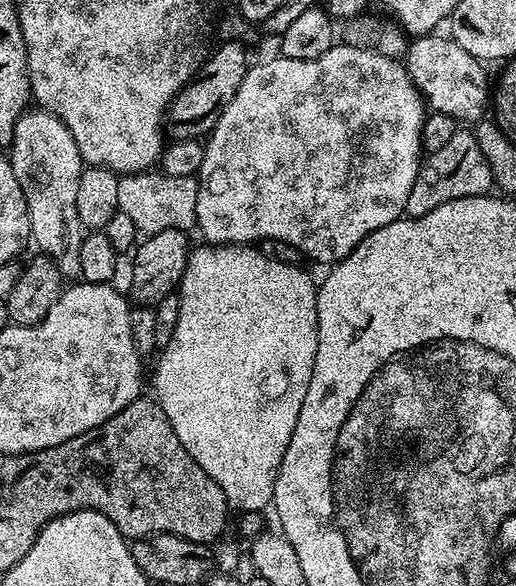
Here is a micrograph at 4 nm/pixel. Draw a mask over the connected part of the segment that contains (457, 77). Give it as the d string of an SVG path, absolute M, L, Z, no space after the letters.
M439 35L416 36L408 43L405 63L409 78L419 87L430 111L449 114L456 122L478 122L489 108L489 80L487 84L487 72L483 69L486 67L469 50L461 50L455 40Z

